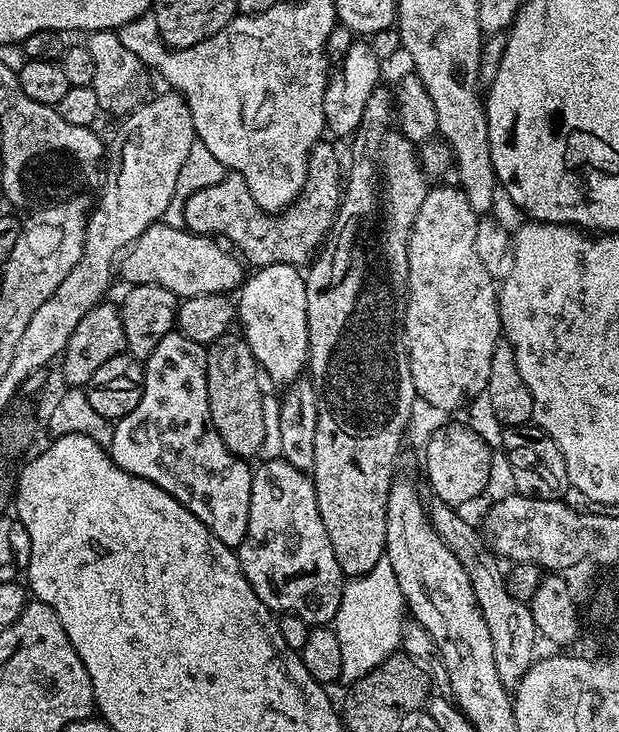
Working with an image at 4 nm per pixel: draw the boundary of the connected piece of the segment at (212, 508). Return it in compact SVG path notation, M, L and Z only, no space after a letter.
M179 330L168 332L154 346L154 354L144 364L142 398L130 414L115 421L110 455L122 470L154 482L178 498L218 542L236 550L246 538L246 522L250 522L253 469L247 459L235 456L214 430L206 390L207 357L205 345L191 341Z

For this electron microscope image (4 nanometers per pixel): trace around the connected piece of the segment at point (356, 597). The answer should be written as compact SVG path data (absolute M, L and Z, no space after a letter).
M387 558L380 560L366 574L351 577L345 583L342 602L338 606L338 614L334 621L334 631L342 646L342 674L340 680L351 686L382 663L386 658L397 655L401 647L404 626L406 623L406 605L402 586L398 586L398 577L394 574L394 566L390 566Z

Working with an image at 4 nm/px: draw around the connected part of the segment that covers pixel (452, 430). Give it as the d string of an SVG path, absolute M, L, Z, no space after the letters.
M445 423L422 448L422 454L431 495L453 506L468 504L475 496L482 495L492 476L492 452L487 442L464 424Z

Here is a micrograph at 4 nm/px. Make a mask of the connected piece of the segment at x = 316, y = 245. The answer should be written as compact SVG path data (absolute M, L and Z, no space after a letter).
M327 142L312 147L308 156L308 177L300 197L279 214L263 212L254 202L243 178L225 174L214 186L190 194L184 204L183 227L200 236L214 236L227 242L249 265L252 263L253 269L271 264L307 265L331 233L340 212L342 192L338 184L336 188L339 168L340 156Z

